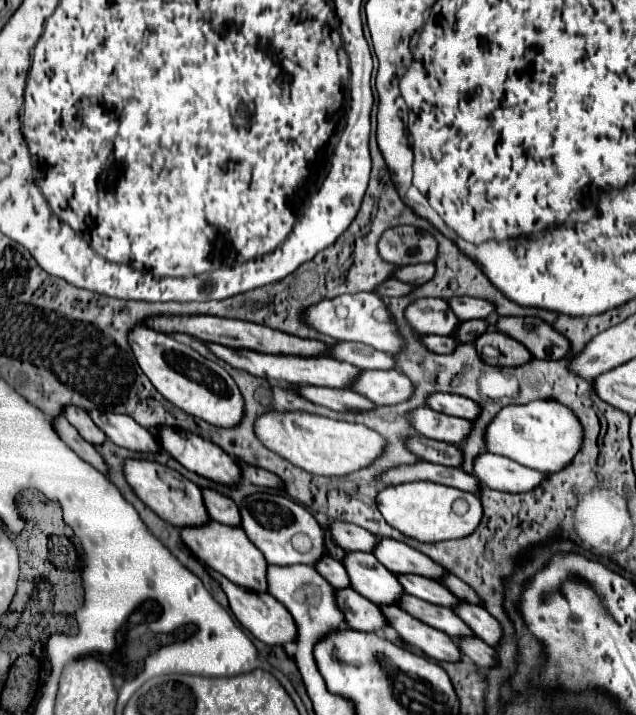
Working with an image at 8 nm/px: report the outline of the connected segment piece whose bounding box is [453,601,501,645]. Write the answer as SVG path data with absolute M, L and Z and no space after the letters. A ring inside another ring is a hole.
M459 601L459 605L455 605L453 613L457 617L463 619L463 623L467 627L471 627L471 631L481 637L483 641L487 641L489 645L497 645L501 639L501 627L499 623L479 605L475 603L467 603L467 601Z

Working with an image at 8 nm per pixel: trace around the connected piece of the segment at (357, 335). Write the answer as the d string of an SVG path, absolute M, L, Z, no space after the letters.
M353 293L339 295L335 299L323 299L317 305L311 305L301 315L303 323L323 335L329 335L337 341L357 341L371 345L385 353L399 353L403 347L403 339L399 337L391 315L387 315L387 307L375 293Z

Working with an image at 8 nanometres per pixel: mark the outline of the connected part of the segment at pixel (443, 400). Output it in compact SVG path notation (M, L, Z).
M431 393L427 397L427 407L463 419L475 419L479 415L479 405L475 401L461 395L449 395L449 393Z

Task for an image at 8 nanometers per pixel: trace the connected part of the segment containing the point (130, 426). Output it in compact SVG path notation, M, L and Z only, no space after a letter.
M89 411L89 415L95 421L95 425L103 429L107 439L111 439L119 447L139 453L155 451L159 447L153 433L149 429L143 429L133 417L121 413L99 413L99 411L95 413Z

